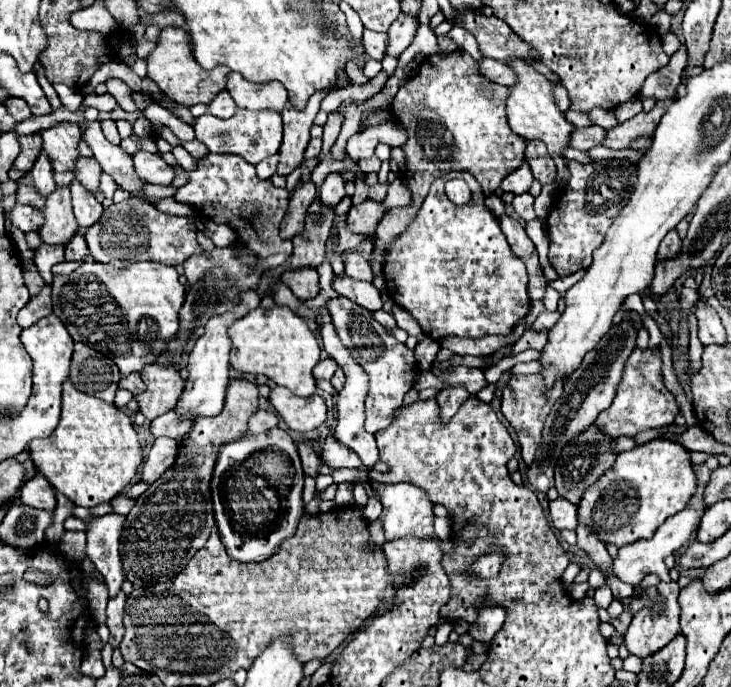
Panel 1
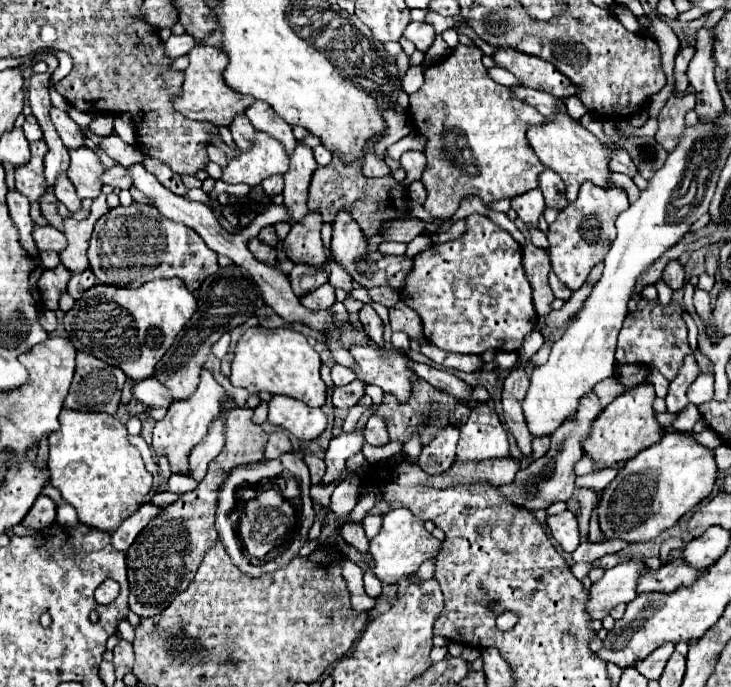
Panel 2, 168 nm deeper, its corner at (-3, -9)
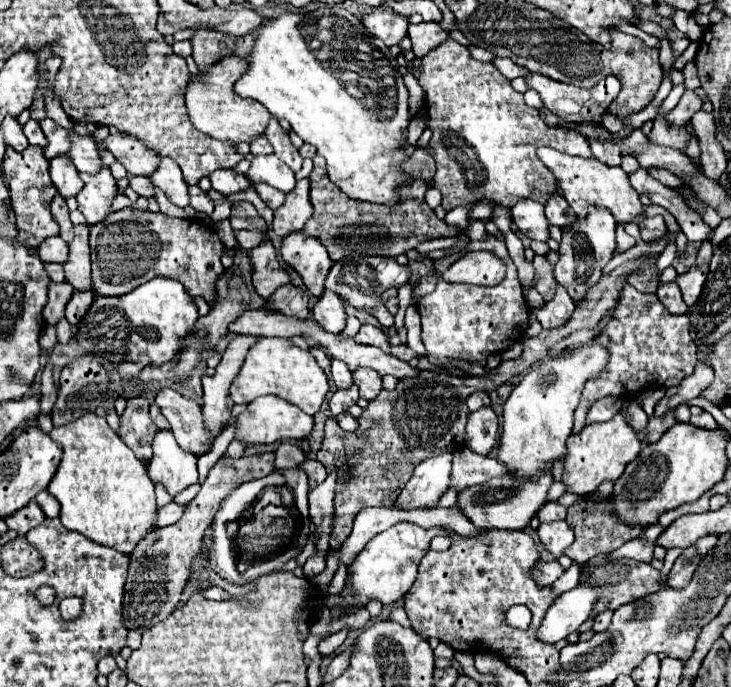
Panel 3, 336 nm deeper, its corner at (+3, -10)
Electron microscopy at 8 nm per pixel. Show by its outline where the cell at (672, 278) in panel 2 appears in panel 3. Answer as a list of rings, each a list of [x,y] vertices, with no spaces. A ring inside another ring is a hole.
[[[676,283],[660,285],[660,289],[658,289],[656,295],[658,295],[658,299],[662,299],[662,305],[664,305],[672,315],[684,315],[684,313],[688,313],[688,305],[684,303],[684,299],[682,299]]]

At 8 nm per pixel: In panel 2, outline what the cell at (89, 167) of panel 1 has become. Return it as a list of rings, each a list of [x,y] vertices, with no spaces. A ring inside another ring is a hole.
[[[116,164],[108,170],[104,170],[104,174],[100,176],[102,184],[108,184],[112,188],[120,188],[120,190],[128,190],[132,186],[132,178],[128,178],[128,172],[124,166]]]

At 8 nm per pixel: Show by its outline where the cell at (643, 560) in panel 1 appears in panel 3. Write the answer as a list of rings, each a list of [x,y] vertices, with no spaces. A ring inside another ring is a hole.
[[[578,585],[572,591],[562,593],[560,599],[550,605],[550,611],[546,611],[544,621],[536,633],[538,641],[556,643],[574,633],[590,617],[596,597],[598,587],[592,585]]]

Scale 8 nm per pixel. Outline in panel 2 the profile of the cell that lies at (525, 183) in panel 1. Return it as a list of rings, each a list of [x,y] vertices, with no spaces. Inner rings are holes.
[[[540,188],[528,190],[526,194],[520,194],[520,196],[512,198],[512,208],[522,218],[522,222],[536,226],[538,224],[538,216],[544,210],[544,198],[542,198]]]

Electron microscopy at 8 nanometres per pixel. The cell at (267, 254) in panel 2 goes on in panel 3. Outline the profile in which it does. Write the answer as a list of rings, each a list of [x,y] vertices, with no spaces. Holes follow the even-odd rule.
[[[270,241],[262,243],[260,247],[250,249],[248,255],[254,265],[254,273],[252,273],[254,289],[260,293],[260,297],[268,299],[278,287],[290,283],[290,275],[286,267],[278,261],[276,249]]]

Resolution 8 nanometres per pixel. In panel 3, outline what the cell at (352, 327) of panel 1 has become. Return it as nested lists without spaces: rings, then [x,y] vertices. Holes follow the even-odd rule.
[[[358,369],[352,375],[354,375],[354,383],[360,389],[360,397],[364,397],[366,401],[372,401],[378,397],[378,393],[382,391],[382,375],[380,373],[376,373],[374,369]]]

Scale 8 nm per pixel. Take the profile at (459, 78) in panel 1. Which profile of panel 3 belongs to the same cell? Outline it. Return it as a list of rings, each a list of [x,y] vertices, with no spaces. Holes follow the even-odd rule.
[[[452,39],[450,43],[442,43],[442,47],[436,47],[434,51],[422,57],[422,75],[418,81],[426,93],[428,117],[430,117],[428,127],[434,131],[430,139],[430,147],[434,151],[434,161],[436,161],[434,187],[442,193],[442,207],[446,211],[482,199],[494,201],[496,205],[508,209],[514,207],[520,199],[534,199],[544,205],[548,197],[558,191],[558,185],[552,173],[538,159],[536,155],[538,147],[546,145],[558,151],[566,151],[570,155],[580,155],[584,159],[594,157],[588,141],[582,135],[578,135],[578,131],[546,127],[546,123],[540,117],[540,111],[528,107],[524,103],[522,93],[514,91],[510,81],[492,63],[476,61],[466,47],[462,47]]]

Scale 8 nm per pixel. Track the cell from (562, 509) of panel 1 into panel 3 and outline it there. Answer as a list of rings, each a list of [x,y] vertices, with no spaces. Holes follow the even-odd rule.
[[[554,521],[554,523],[540,525],[538,537],[540,537],[544,549],[550,551],[558,559],[564,553],[564,549],[572,545],[574,531],[568,527],[566,521]]]

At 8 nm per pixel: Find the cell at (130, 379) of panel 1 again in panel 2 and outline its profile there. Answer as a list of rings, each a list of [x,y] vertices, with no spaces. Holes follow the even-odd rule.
[[[154,378],[134,382],[130,390],[132,390],[132,396],[144,406],[168,408],[172,404],[172,396],[168,394],[166,386],[160,386],[160,382],[156,382]]]

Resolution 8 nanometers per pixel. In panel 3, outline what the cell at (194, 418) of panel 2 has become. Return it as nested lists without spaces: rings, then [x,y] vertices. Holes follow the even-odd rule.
[[[158,431],[152,449],[154,457],[148,463],[148,477],[164,485],[172,497],[198,483],[196,457],[182,451],[170,431]]]

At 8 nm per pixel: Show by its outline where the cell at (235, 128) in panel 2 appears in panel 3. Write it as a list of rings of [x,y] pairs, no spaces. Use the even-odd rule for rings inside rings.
[[[258,137],[256,141],[252,141],[250,143],[250,151],[252,151],[252,155],[268,155],[268,153],[274,153],[274,149],[268,143],[266,137]]]

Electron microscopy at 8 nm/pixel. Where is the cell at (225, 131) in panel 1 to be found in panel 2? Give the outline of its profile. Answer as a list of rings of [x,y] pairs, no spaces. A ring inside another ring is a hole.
[[[262,130],[254,132],[250,150],[240,150],[236,146],[234,152],[236,156],[230,156],[228,164],[222,168],[222,180],[228,184],[244,182],[248,186],[256,186],[264,178],[284,174],[284,170],[288,170],[284,146]]]

